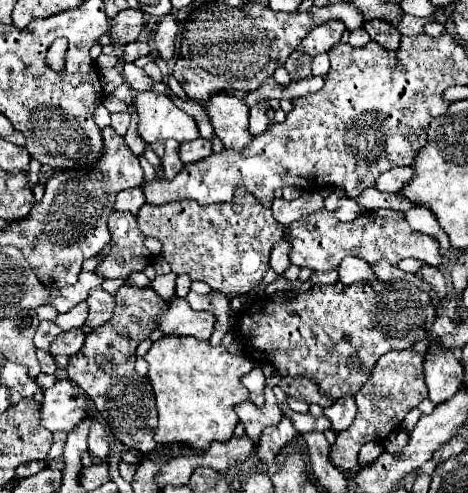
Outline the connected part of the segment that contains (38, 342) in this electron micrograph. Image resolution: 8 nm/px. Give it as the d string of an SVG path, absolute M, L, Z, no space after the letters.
M41 321L39 327L37 327L37 333L35 333L35 347L43 353L49 353L49 345L53 343L53 339L61 333L61 329L51 323L51 321Z

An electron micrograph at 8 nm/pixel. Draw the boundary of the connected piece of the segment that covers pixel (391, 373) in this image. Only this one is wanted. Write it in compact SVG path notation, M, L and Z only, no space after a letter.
M395 351L395 353L385 353L367 383L359 389L355 395L357 401L357 417L351 423L349 429L343 433L337 433L335 443L331 445L331 461L337 465L341 471L353 471L357 469L357 455L359 449L367 441L385 441L391 431L397 431L405 415L417 407L423 399L427 397L427 387L423 381L423 355L413 353L413 351Z

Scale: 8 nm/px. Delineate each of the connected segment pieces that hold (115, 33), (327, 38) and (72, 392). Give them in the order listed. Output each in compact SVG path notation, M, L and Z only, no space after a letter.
M125 9L121 13L117 13L115 19L111 19L111 39L117 43L131 43L137 41L141 31L145 29L145 21L141 19L141 11L139 9Z
M327 21L323 25L319 25L319 29L313 29L303 41L301 41L301 47L305 53L309 55L319 55L319 53L325 53L329 51L333 45L339 43L341 35L345 31L345 25L341 21Z
M59 379L51 389L43 391L43 409L41 409L41 425L55 431L69 433L87 417L87 397L83 389L67 379Z

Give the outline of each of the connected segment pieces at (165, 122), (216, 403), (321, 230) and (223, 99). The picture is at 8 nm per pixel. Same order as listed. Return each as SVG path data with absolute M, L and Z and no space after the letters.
M137 93L135 109L139 113L139 135L145 143L157 139L175 139L179 143L199 137L193 117L183 113L167 95Z
M163 337L155 341L149 353L143 357L149 363L147 379L155 393L155 403L159 411L159 425L155 431L155 441L165 443L185 443L199 451L207 451L213 441L225 443L233 437L233 429L239 423L233 407L247 399L247 389L241 385L241 377L249 373L255 363L245 355L233 355L223 345L209 345L209 341L197 341L195 337Z
M319 209L305 219L293 221L285 233L291 237L291 263L297 267L309 267L313 271L331 271L337 269L341 259L347 255L361 257L367 263L387 261L397 265L405 257L419 259L433 267L439 267L443 257L439 253L439 243L435 237L413 231L407 221L405 213L391 211L391 209L373 209L365 211L351 223L341 223L333 211Z
M215 93L207 115L215 129L215 135L223 141L225 149L243 151L251 143L249 133L249 107L227 93Z

